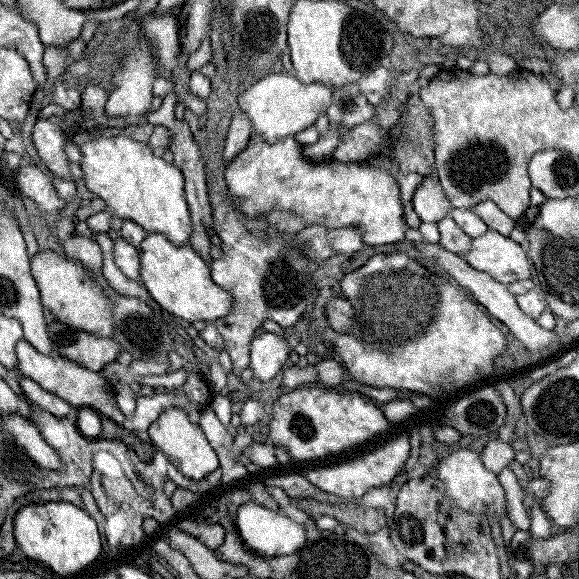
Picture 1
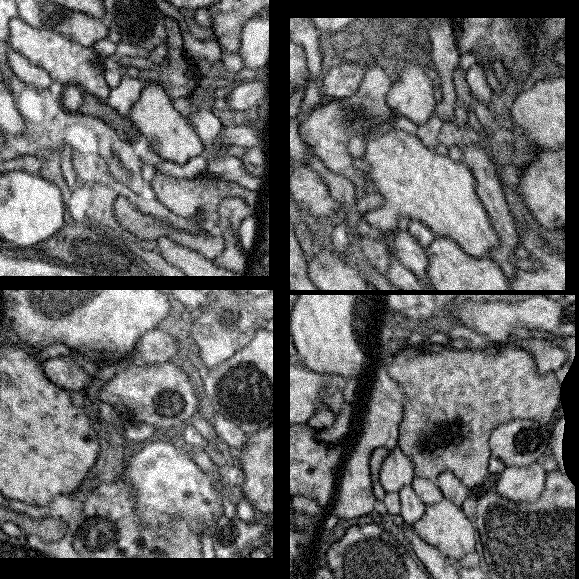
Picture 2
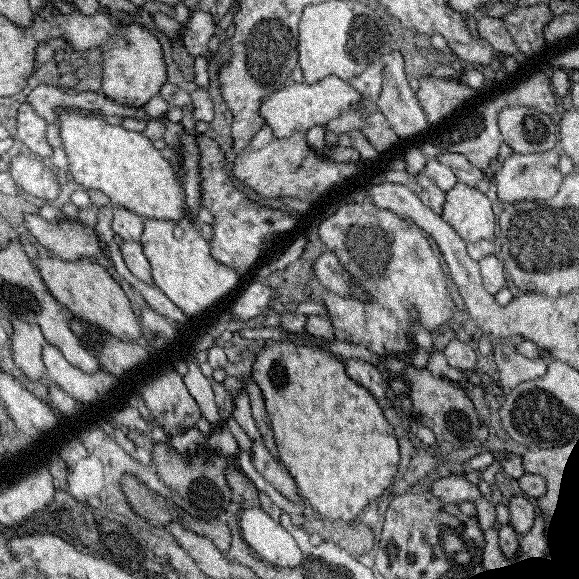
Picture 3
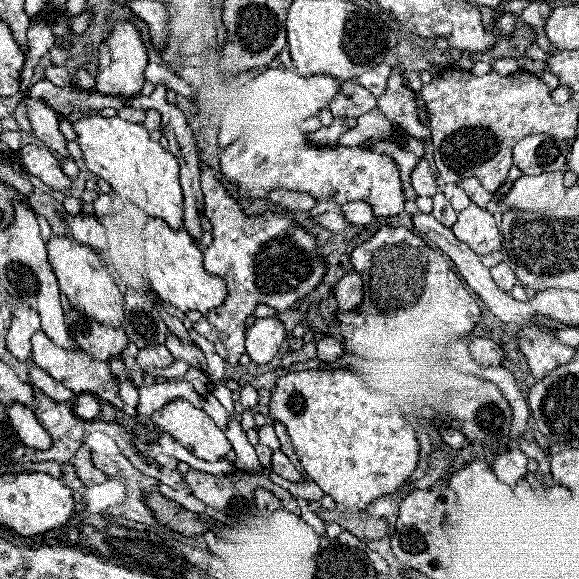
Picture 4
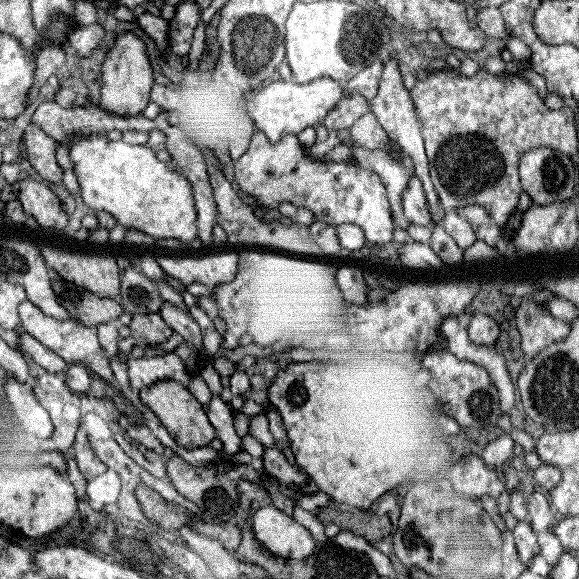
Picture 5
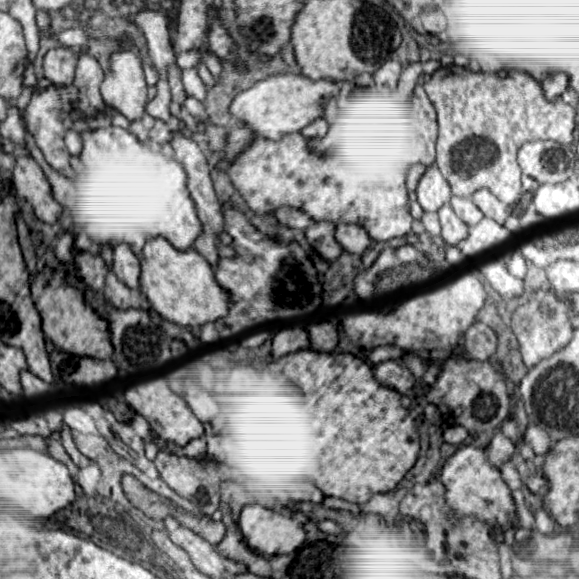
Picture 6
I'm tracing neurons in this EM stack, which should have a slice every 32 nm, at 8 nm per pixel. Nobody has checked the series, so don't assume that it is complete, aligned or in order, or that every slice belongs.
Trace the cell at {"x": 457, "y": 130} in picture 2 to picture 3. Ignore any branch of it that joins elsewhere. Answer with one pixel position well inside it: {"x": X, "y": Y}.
{"x": 156, "y": 131}

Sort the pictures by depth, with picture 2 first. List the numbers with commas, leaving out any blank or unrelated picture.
2, 6, 1, 4, 5, 3

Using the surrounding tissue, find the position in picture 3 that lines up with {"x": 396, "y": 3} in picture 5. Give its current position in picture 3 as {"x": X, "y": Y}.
{"x": 398, "y": 4}

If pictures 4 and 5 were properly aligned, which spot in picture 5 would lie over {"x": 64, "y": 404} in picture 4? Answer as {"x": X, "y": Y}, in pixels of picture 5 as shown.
{"x": 56, "y": 376}

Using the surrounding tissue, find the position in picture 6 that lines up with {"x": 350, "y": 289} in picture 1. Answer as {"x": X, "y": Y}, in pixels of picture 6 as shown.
{"x": 365, "y": 290}

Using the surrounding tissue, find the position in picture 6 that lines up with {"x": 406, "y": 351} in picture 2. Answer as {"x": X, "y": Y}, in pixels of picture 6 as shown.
{"x": 439, "y": 72}

